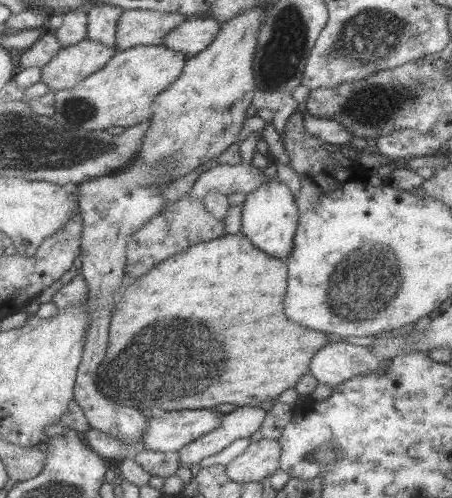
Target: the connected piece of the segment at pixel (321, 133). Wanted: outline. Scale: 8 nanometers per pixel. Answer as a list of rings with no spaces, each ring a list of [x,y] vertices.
[[[304,112],[302,126],[310,136],[316,136],[316,138],[337,148],[349,149],[349,140],[353,136],[340,122],[326,118],[315,118]]]

